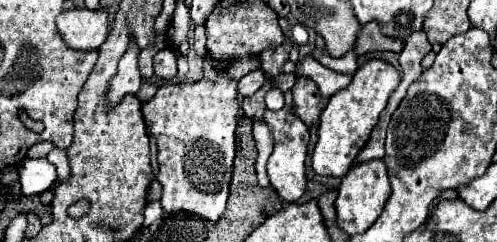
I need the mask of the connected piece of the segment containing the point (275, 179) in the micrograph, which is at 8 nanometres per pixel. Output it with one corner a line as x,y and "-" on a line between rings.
287,92
287,104
285,108
273,112
273,110
265,110
263,112
263,120
269,124
273,138
275,138
275,148
273,154
267,162
267,176
271,186
277,190
277,194
281,196
281,200
285,202
295,202
299,200
305,190
307,190
307,178
305,178
305,158
307,158
307,144
309,144
309,130
305,126
305,122
295,116
291,110
291,94

